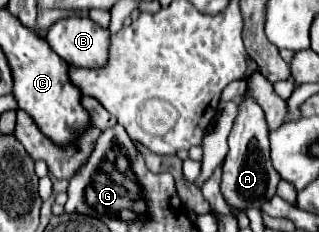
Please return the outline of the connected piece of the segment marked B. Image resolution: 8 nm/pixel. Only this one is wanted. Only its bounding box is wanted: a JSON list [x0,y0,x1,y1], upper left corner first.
[45,17,109,67]

